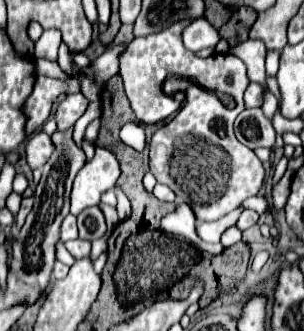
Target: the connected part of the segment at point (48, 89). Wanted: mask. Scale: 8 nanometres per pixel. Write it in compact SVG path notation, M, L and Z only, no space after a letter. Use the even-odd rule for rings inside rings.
M45 75L37 77L35 89L31 97L27 99L27 107L23 107L27 113L27 133L31 135L37 133L49 119L49 113L55 101L71 93L81 93L81 83L77 79L61 81L61 79L51 79Z

